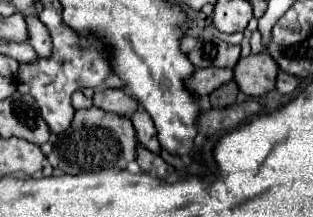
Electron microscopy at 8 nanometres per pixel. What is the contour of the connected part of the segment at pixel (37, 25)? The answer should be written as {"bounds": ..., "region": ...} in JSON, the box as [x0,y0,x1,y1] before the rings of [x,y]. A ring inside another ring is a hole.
{"bounds":[26,17,52,57],"region":[[[26,17],[28,21],[28,29],[30,29],[30,45],[34,47],[34,51],[40,57],[50,57],[52,55],[52,41],[50,41],[50,33],[48,29],[40,23],[38,17]]]}

